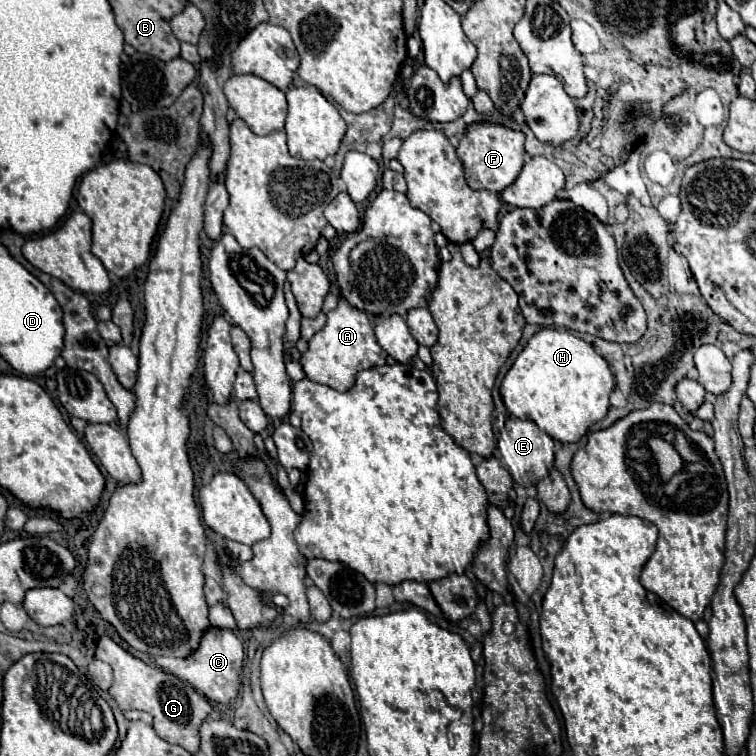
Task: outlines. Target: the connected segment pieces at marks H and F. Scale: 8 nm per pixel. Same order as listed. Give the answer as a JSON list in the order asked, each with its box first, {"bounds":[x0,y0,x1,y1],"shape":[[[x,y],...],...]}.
[{"bounds":[501,329,613,443],"shape":[[[541,329],[507,371],[501,397],[513,417],[535,421],[555,441],[577,443],[593,423],[607,415],[613,387],[613,373],[589,343],[567,331]]]},{"bounds":[457,123,525,195],"shape":[[[493,123],[471,125],[457,147],[457,155],[461,157],[461,161],[465,165],[465,179],[467,179],[469,187],[477,189],[477,183],[479,183],[481,189],[487,189],[497,195],[503,189],[507,189],[507,185],[511,185],[517,179],[517,175],[523,167],[523,157],[525,157],[523,141],[525,141],[523,133],[511,131],[501,125],[493,125]]]}]

